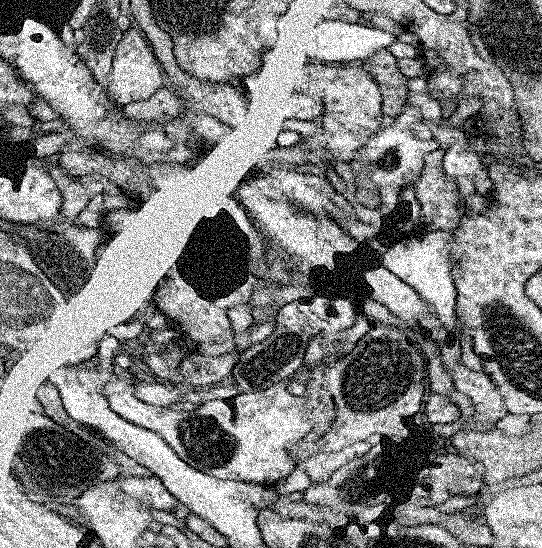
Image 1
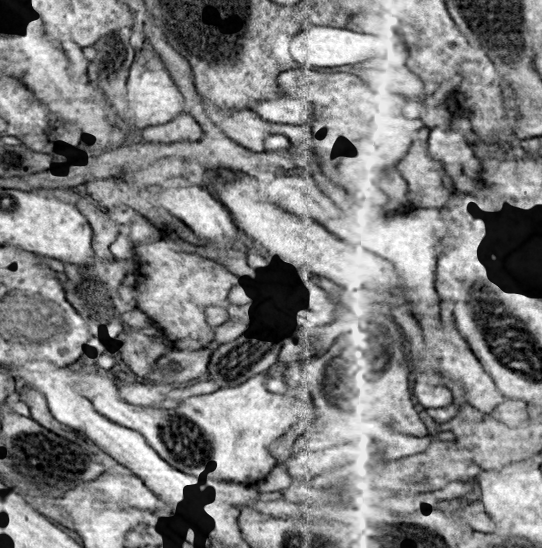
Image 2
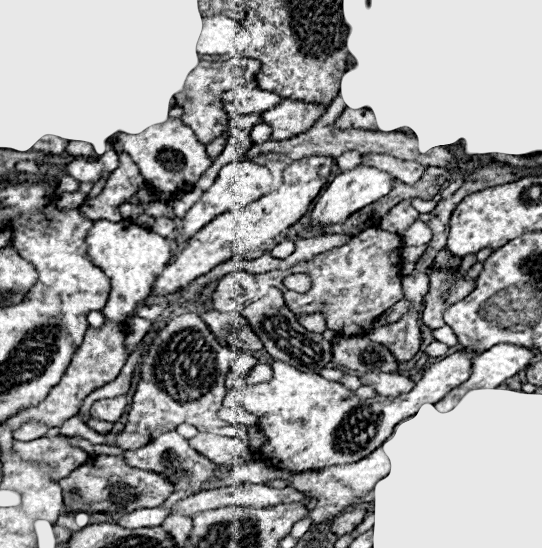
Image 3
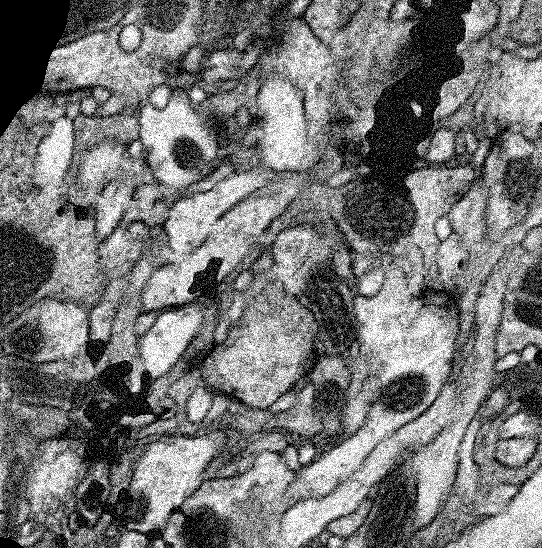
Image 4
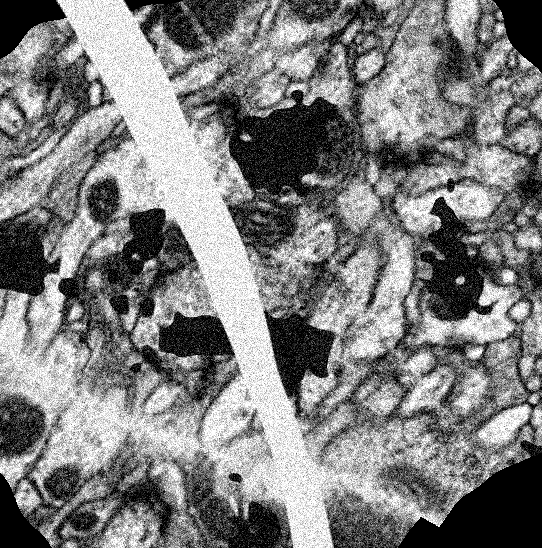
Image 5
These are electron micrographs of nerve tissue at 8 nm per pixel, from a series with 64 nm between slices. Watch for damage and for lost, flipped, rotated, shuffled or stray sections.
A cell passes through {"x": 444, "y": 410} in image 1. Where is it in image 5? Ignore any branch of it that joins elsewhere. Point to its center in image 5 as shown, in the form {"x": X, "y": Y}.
{"x": 367, "y": 66}

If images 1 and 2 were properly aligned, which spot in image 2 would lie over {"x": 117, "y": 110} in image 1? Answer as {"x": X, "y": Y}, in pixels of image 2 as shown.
{"x": 134, "y": 134}

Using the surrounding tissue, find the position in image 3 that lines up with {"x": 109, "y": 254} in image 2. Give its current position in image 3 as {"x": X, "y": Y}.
{"x": 431, "y": 242}

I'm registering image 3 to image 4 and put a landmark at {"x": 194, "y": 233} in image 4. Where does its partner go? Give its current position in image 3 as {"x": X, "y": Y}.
{"x": 248, "y": 190}

